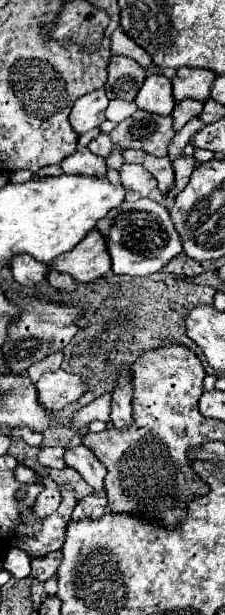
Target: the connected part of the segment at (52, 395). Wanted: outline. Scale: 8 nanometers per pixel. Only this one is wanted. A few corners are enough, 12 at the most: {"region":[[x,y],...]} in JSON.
{"region":[[58,369],[36,383],[40,401],[52,411],[74,403],[90,385]]}

